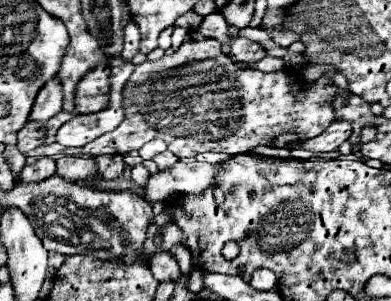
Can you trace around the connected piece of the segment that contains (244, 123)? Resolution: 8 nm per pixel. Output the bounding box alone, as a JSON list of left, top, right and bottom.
[26,53,336,159]

